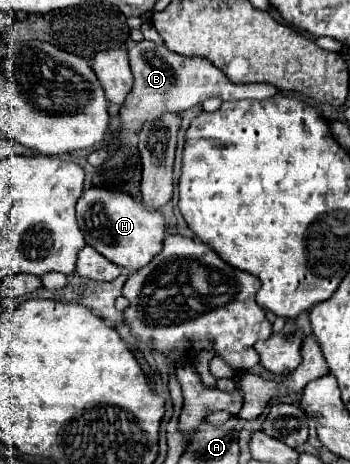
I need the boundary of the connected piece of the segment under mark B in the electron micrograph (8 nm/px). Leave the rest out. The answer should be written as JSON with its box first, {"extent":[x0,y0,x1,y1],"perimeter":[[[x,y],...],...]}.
{"extent":[112,40,278,142],"perimeter":[[[142,40],[130,48],[130,66],[134,74],[134,88],[128,94],[120,110],[120,126],[112,134],[122,142],[130,134],[140,132],[144,122],[160,118],[164,112],[184,112],[196,104],[202,104],[208,98],[222,100],[242,100],[242,98],[272,98],[278,94],[278,88],[270,84],[234,84],[218,70],[212,62],[204,58],[186,58],[176,52],[170,52],[166,46]]]}

